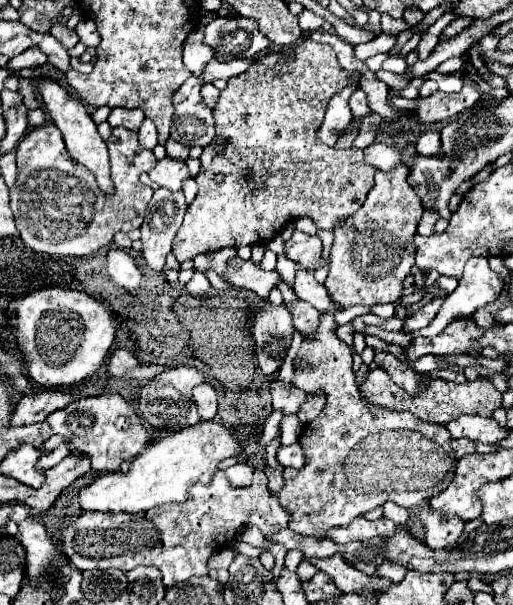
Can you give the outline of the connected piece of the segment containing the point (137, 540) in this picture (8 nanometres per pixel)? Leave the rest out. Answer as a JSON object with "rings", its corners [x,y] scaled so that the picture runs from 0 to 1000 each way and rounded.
{"rings":[[[437,779],[417,782],[417,795],[405,802],[378,802],[370,818],[359,831],[320,835],[308,841],[292,841],[277,851],[250,851],[250,848],[156,848],[125,855],[129,871],[121,874],[121,901],[125,914],[144,937],[156,944],[164,940],[207,940],[226,937],[234,944],[253,944],[269,934],[292,934],[312,940],[320,954],[320,967],[335,970],[343,964],[366,960],[374,950],[402,950],[405,947],[405,921],[441,904],[476,868],[499,868],[515,884],[546,878],[561,871],[561,848],[546,838],[542,821],[522,808],[522,788],[511,779],[499,779],[495,795],[487,805],[452,805]]]}

